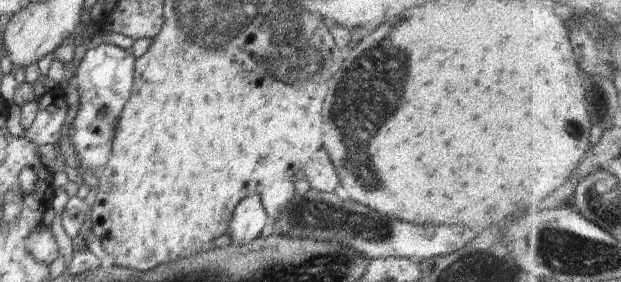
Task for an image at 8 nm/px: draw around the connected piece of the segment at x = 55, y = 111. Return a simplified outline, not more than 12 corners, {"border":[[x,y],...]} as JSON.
{"border":[[61,89],[39,100],[25,137],[36,146],[57,146],[68,116]]}

